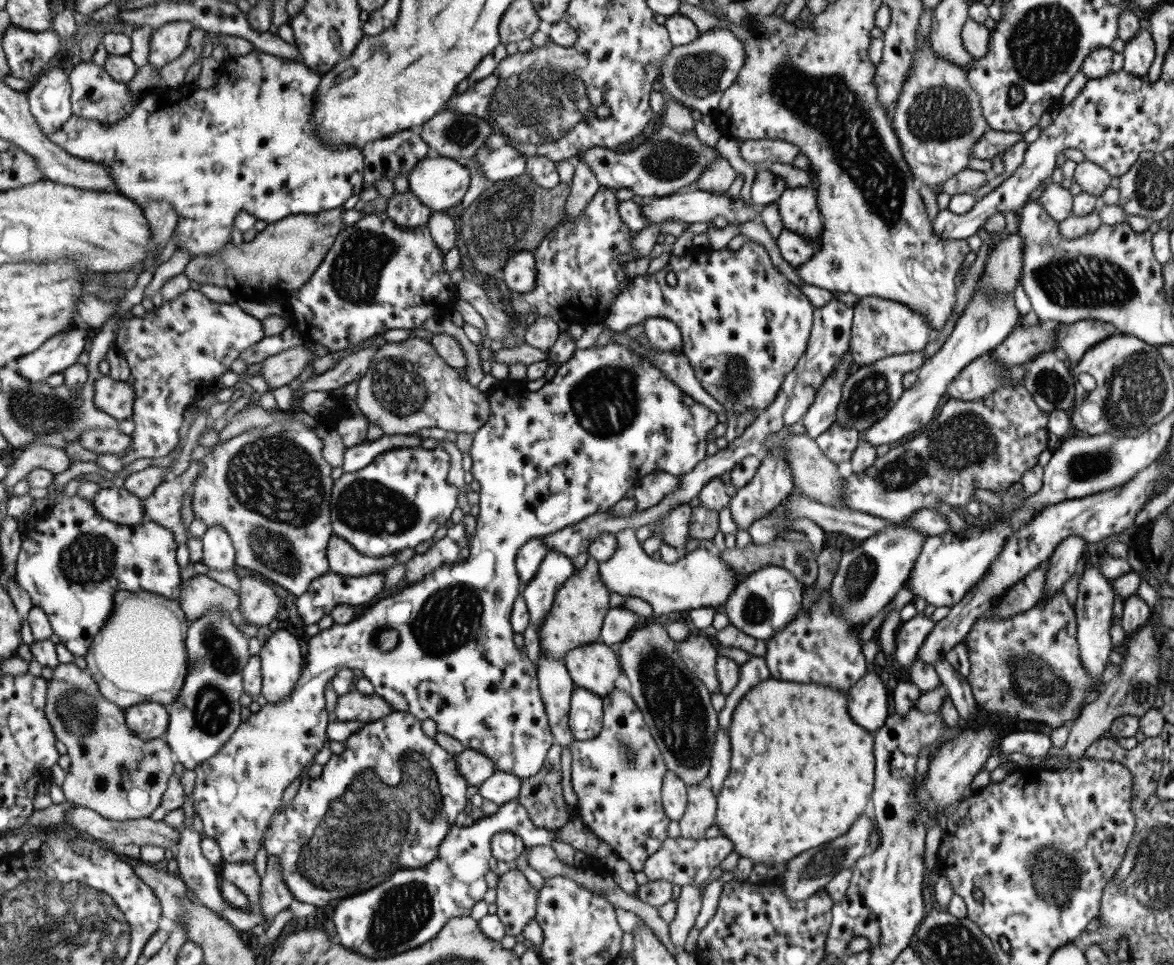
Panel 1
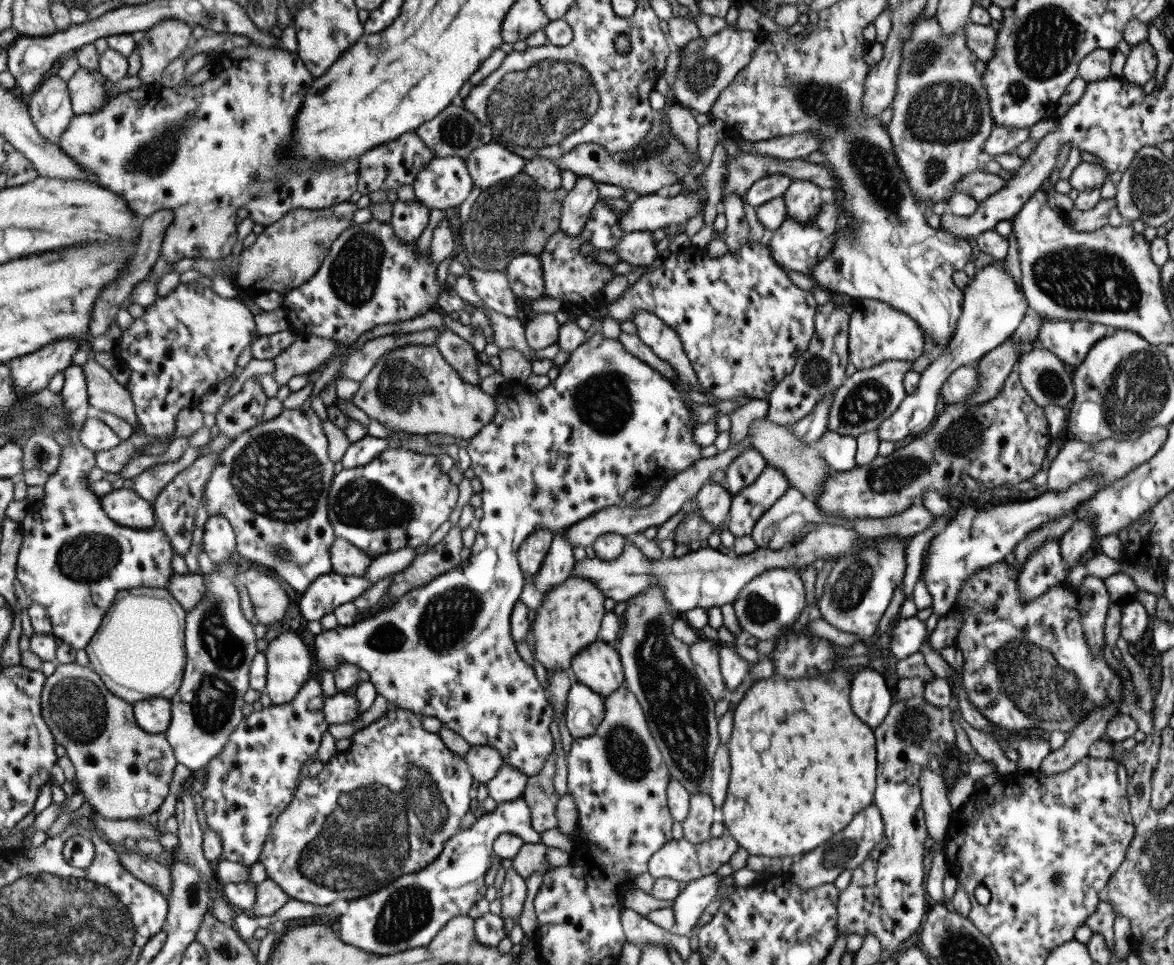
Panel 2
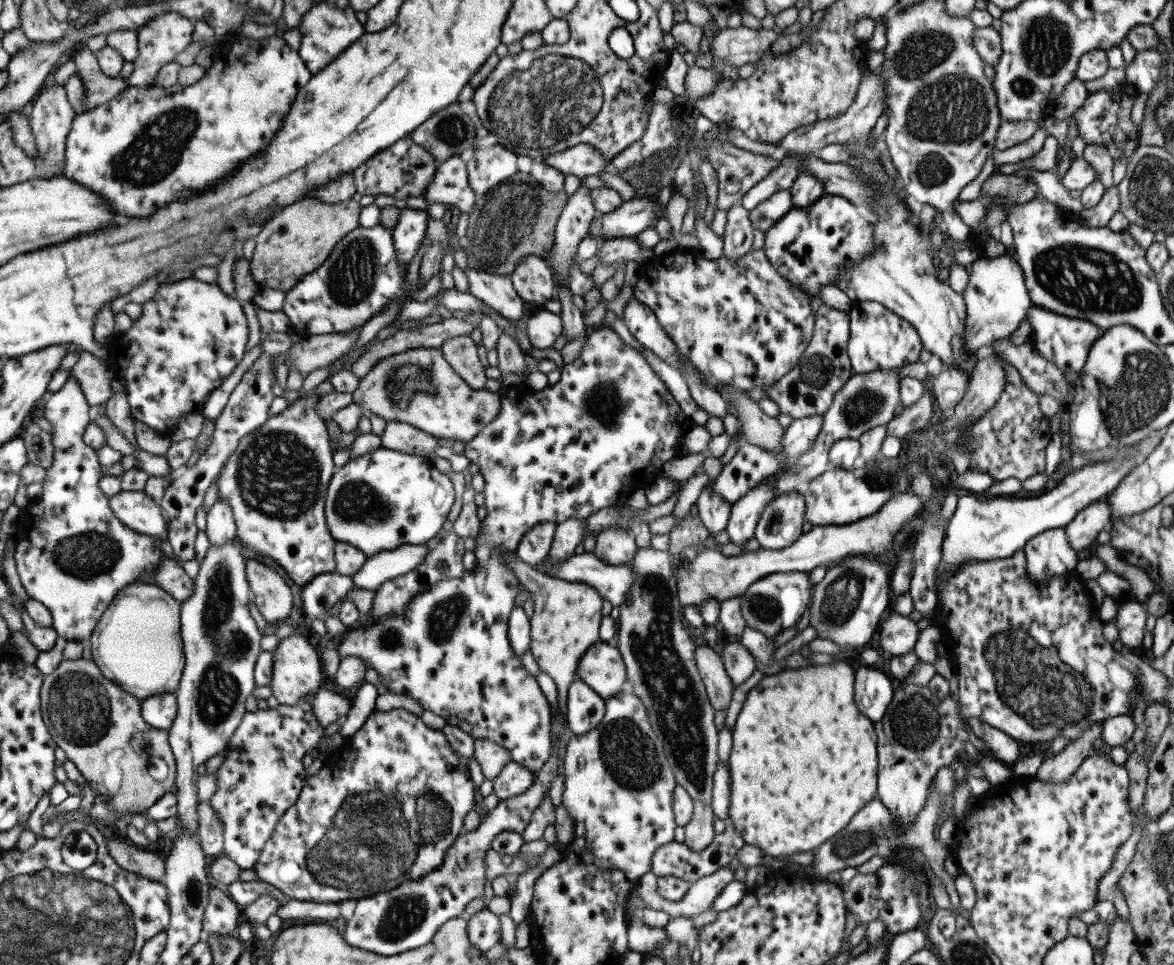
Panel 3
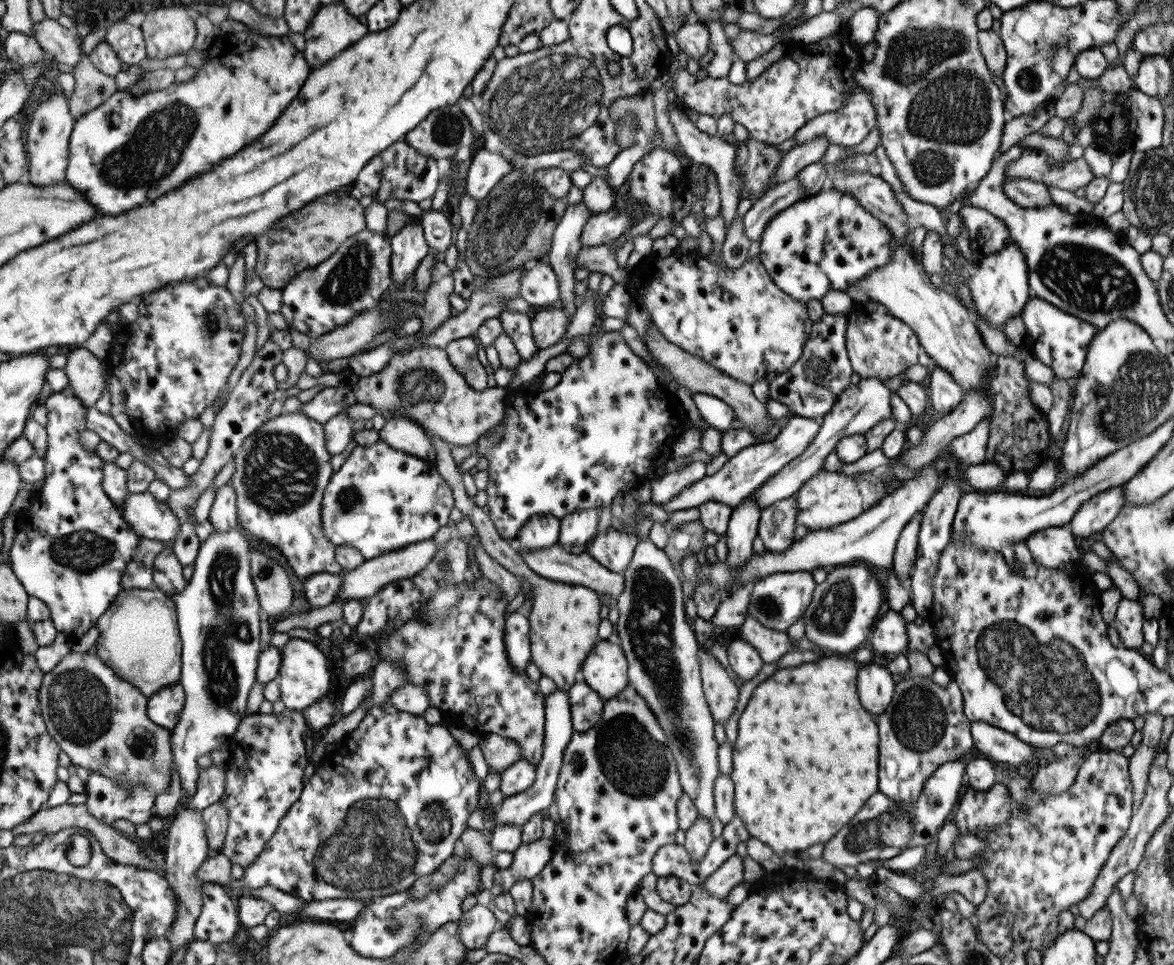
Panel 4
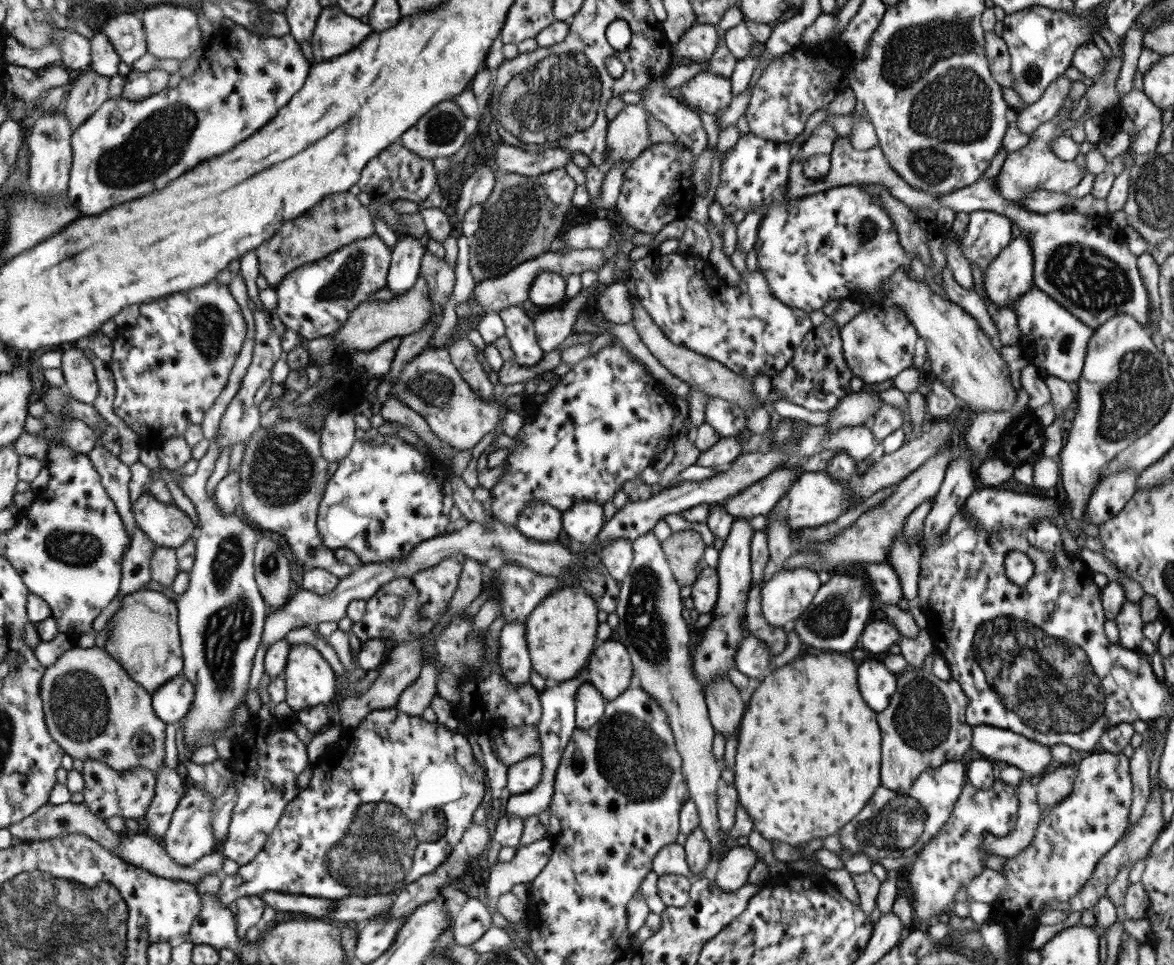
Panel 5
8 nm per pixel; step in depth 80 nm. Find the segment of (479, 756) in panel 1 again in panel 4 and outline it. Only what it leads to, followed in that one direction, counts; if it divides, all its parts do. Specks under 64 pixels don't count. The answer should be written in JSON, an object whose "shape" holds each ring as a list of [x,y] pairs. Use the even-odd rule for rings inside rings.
{"shape":[[[488,733],[479,738],[477,745],[484,755],[486,764],[500,774],[522,759],[522,746],[508,736]]]}

